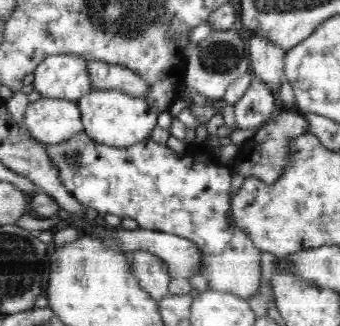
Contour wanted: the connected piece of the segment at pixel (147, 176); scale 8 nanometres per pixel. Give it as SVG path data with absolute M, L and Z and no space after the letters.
M83 130L59 144L46 145L46 149L51 162L57 166L61 184L81 205L95 209L98 214L131 218L143 229L162 231L194 242L203 255L201 275L207 278L209 289L233 293L247 300L252 294L259 293L262 250L255 247L243 230L229 222L232 171L216 160L211 148L188 144L183 153L177 153L151 138L119 148L98 143Z

